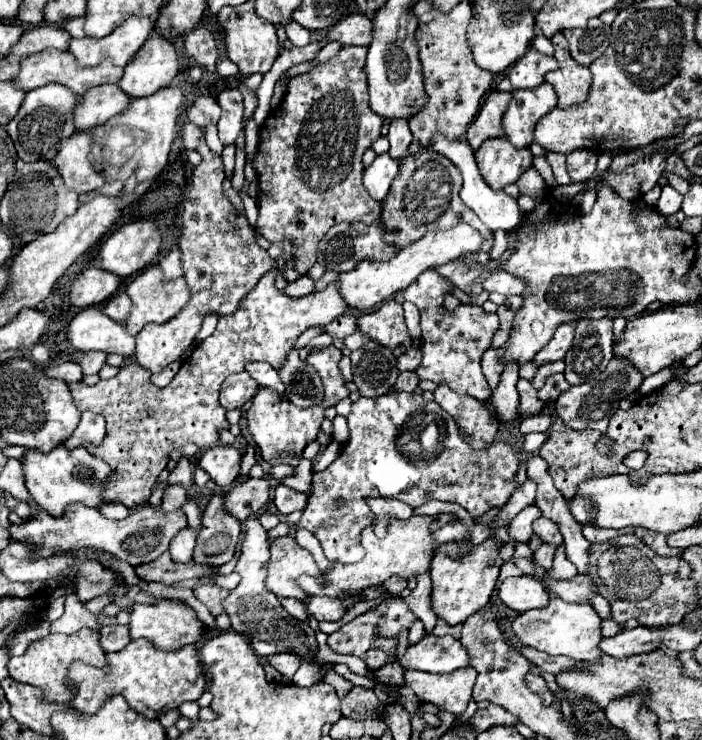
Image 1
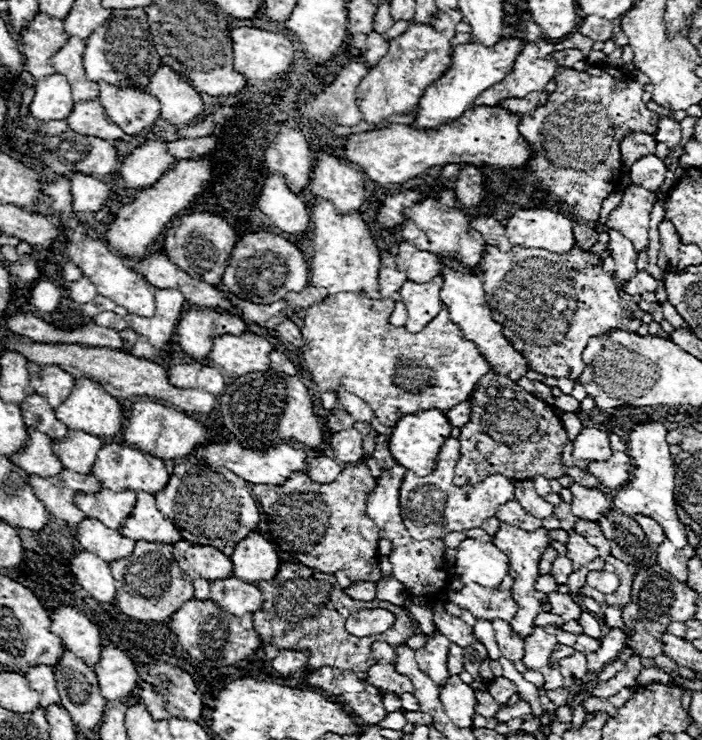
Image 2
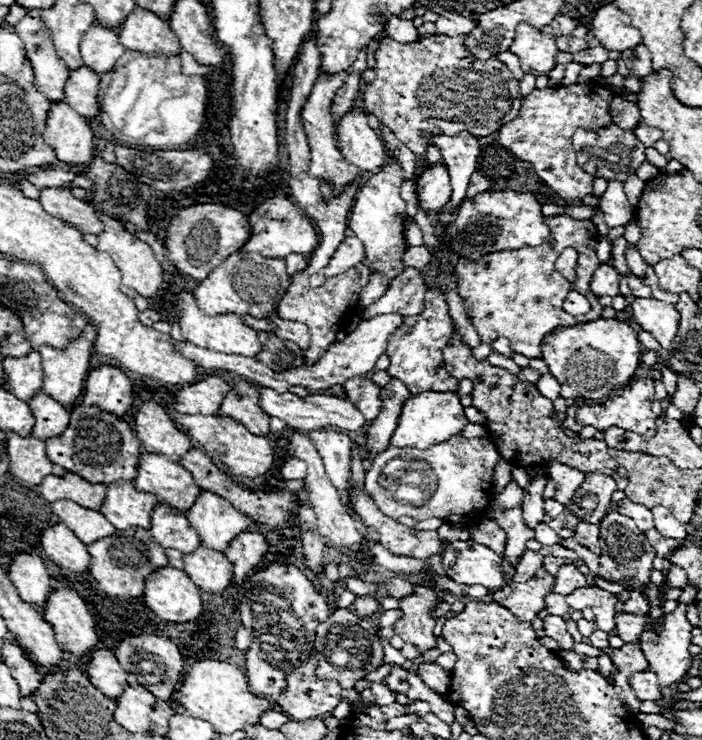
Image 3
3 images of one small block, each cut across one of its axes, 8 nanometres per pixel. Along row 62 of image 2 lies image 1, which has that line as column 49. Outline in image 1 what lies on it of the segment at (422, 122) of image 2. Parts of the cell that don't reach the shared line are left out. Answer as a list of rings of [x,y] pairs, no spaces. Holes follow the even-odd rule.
[[[64,444],[52,448],[46,454],[40,450],[26,450],[20,462],[24,468],[24,482],[30,496],[52,516],[60,516],[64,506],[74,502],[84,502],[86,506],[98,506],[100,492],[104,490],[106,478],[110,474],[108,464],[88,454],[86,448],[70,450]]]

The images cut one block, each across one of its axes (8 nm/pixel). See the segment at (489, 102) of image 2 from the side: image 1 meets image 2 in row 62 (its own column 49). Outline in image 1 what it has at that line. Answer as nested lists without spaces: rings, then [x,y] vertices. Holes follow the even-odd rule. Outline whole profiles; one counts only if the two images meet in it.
[[[84,504],[66,506],[60,518],[52,518],[46,510],[38,510],[34,516],[26,520],[26,524],[12,524],[10,538],[16,542],[24,542],[36,550],[36,558],[48,558],[60,552],[72,552],[78,548],[94,548],[114,554],[118,560],[128,562],[130,566],[138,566],[158,558],[168,550],[168,542],[176,536],[176,530],[186,526],[186,516],[182,510],[174,510],[164,514],[160,508],[150,504],[138,506],[124,520],[108,520],[98,508],[90,508]]]

